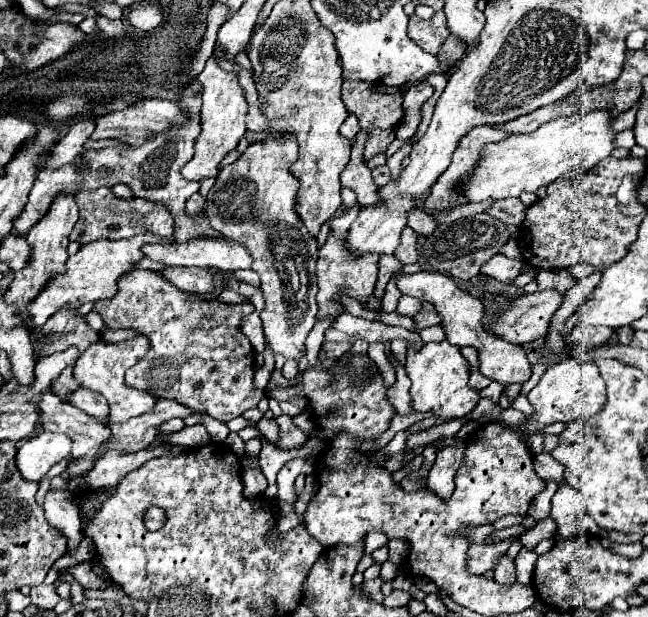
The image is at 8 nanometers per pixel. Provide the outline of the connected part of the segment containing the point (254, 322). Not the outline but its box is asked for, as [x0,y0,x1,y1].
[241,311,265,353]

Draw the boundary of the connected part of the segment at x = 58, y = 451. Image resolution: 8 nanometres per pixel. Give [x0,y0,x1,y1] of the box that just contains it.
[17,432,73,482]

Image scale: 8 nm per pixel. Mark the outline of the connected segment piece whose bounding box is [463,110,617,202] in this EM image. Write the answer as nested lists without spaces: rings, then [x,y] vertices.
[[[597,110],[585,116],[571,114],[539,126],[537,132],[513,134],[505,142],[489,144],[477,164],[479,170],[465,182],[463,192],[469,202],[483,202],[487,198],[501,200],[521,196],[523,192],[537,192],[537,188],[555,182],[575,168],[589,172],[615,150],[617,132],[613,130],[613,122],[615,116],[609,110]]]

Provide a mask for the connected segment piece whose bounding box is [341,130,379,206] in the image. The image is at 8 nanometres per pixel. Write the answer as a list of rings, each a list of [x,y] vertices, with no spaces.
[[[359,130],[355,136],[355,144],[351,148],[351,160],[345,166],[345,170],[341,172],[341,184],[351,188],[357,194],[357,202],[361,206],[365,204],[375,204],[377,202],[377,184],[371,178],[371,170],[367,168],[365,160],[363,160],[363,150],[365,150],[365,142],[369,138],[367,130]]]

